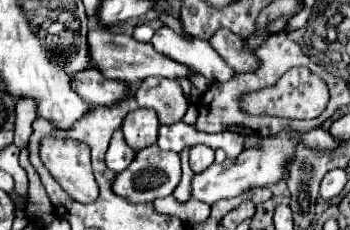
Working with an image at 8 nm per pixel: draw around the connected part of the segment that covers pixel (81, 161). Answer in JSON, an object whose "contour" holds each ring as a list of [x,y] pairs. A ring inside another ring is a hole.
{"contour":[[[42,139],[42,163],[62,185],[62,189],[80,203],[90,203],[98,197],[98,185],[90,167],[88,145],[74,139]]]}

